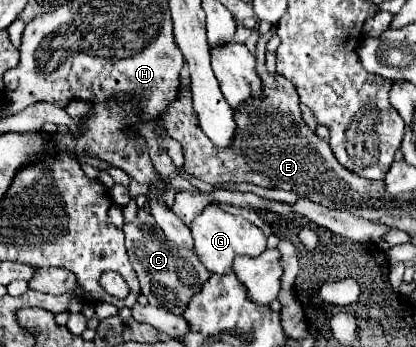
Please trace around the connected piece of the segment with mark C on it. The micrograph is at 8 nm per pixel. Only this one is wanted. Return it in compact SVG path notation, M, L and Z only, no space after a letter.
M125 223L123 233L129 261L139 277L141 293L149 299L149 305L163 307L171 313L181 315L185 311L185 305L189 303L189 297L197 293L197 289L201 289L201 285L207 281L209 271L201 265L193 251L173 245L157 227L149 229L135 223Z

